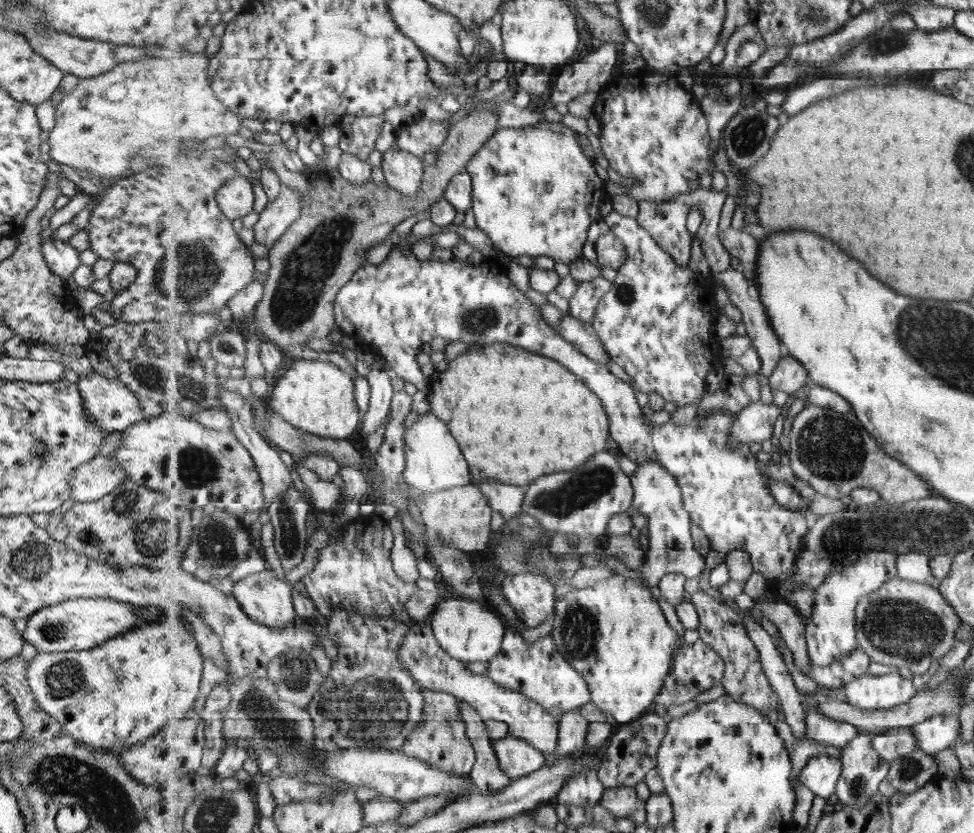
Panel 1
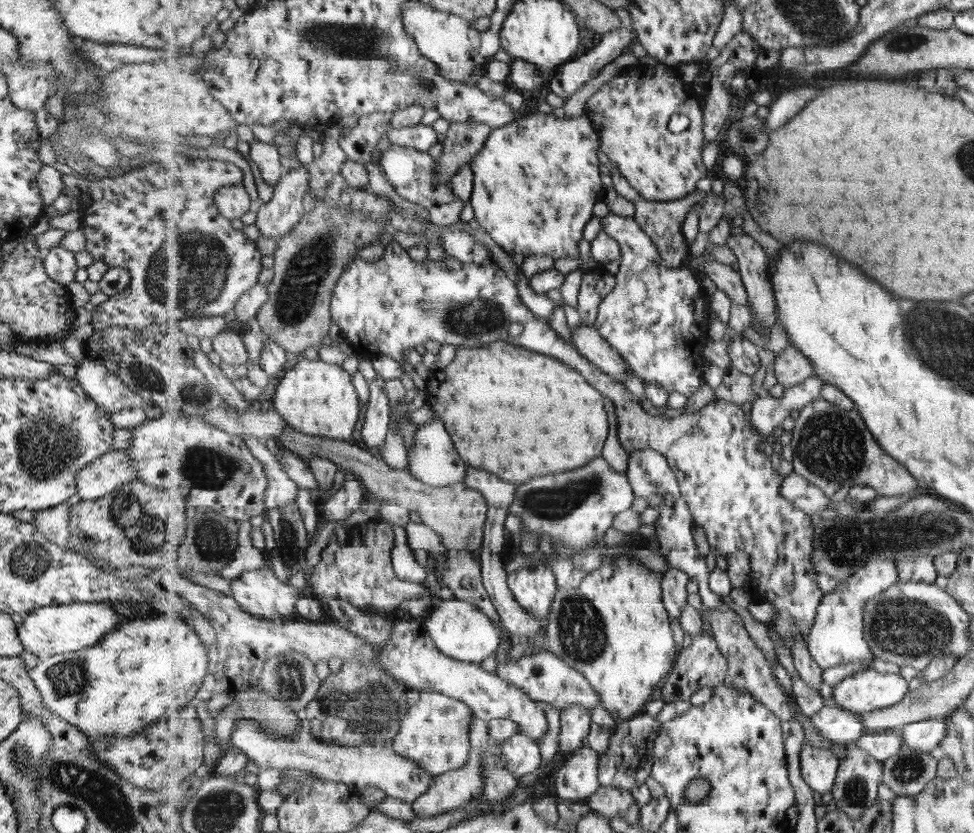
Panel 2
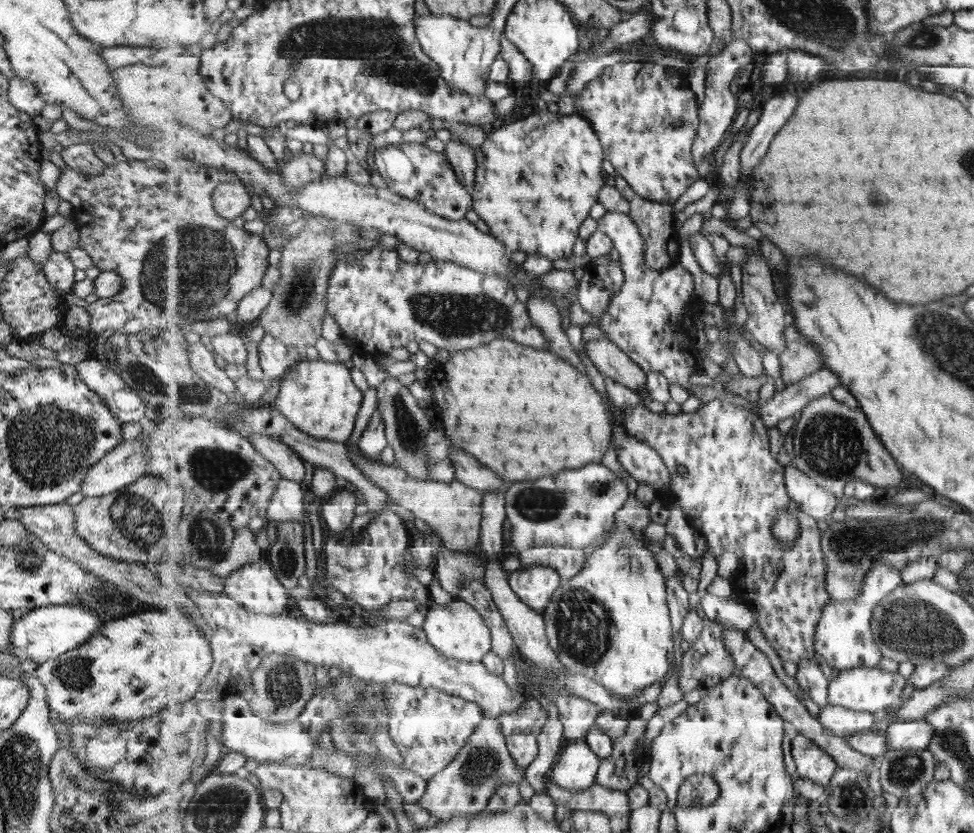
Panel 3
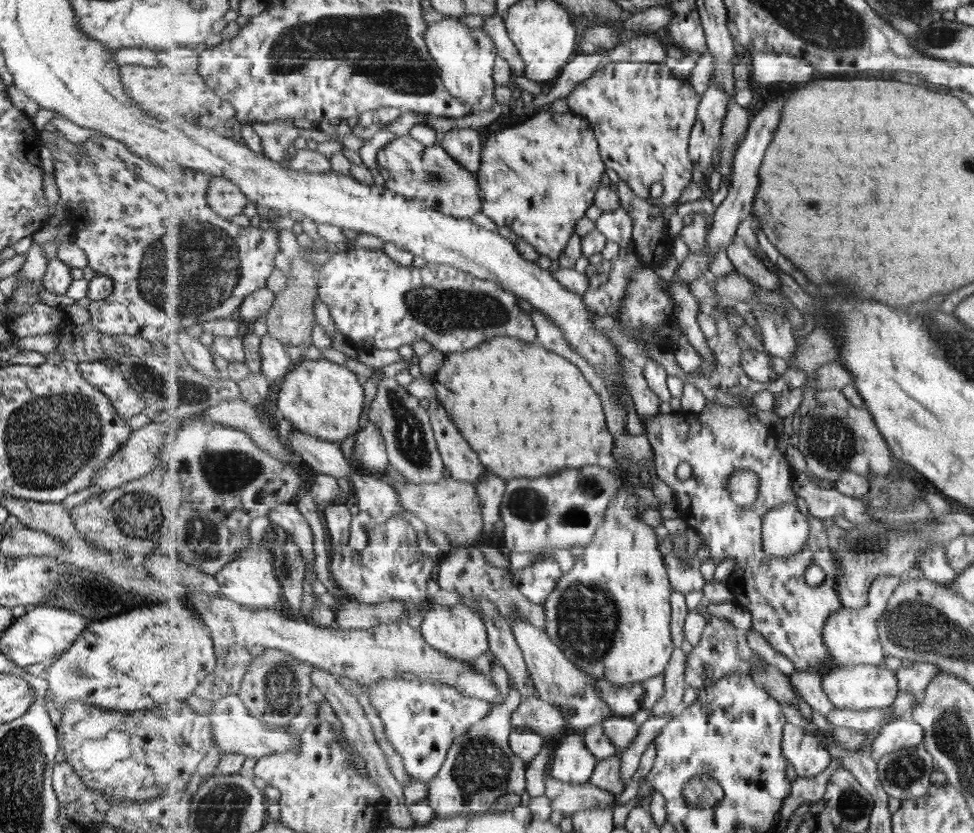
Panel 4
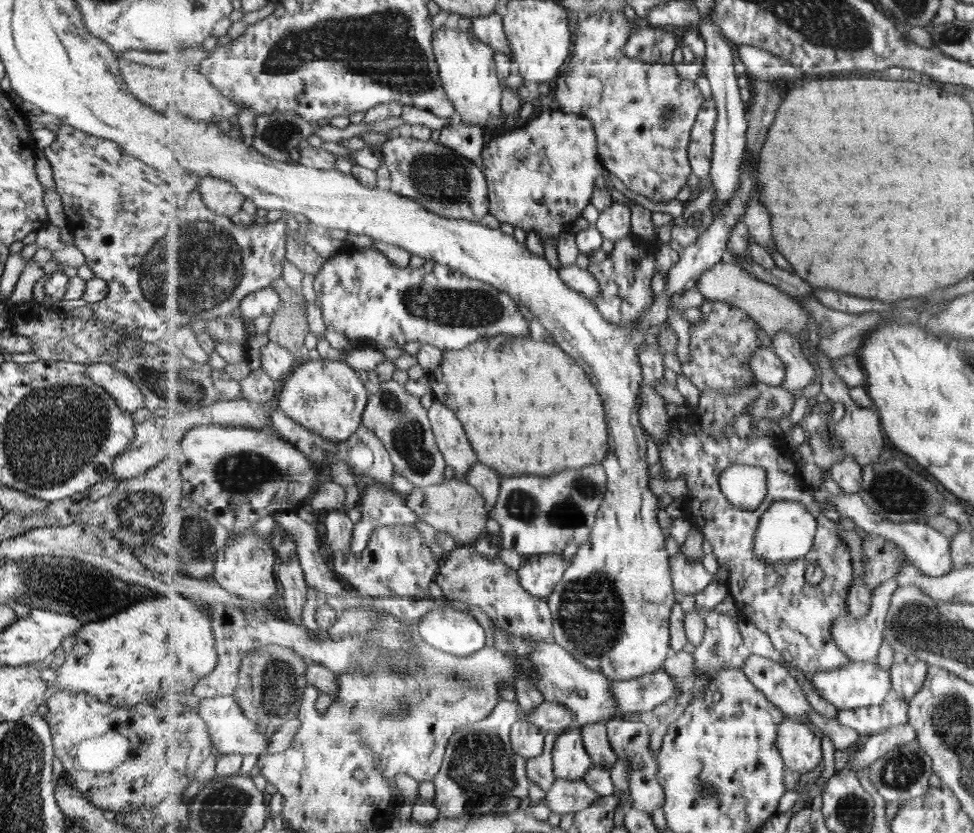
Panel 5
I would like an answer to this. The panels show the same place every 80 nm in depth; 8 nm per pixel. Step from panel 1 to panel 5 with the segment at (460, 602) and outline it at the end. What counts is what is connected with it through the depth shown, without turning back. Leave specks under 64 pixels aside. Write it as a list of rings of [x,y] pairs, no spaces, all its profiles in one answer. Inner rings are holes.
[[[447,606],[429,612],[420,622],[419,632],[425,642],[455,656],[470,657],[486,648],[485,628],[469,613]]]

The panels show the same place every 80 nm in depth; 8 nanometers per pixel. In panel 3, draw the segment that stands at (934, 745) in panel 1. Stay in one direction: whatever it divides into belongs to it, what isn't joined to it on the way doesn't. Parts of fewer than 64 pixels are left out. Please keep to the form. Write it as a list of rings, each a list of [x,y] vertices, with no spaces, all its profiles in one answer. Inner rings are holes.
[[[895,721],[887,726],[888,748],[890,751],[901,749],[927,750],[935,734],[935,727],[923,721]]]

